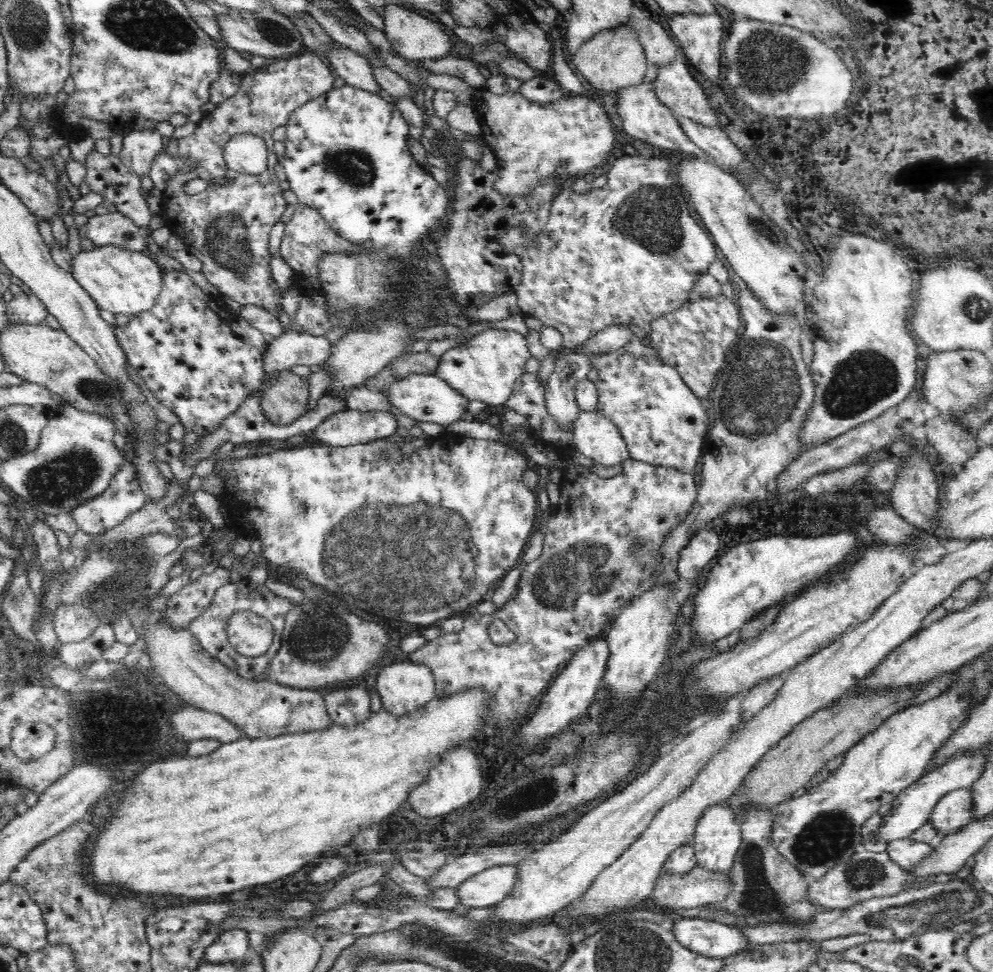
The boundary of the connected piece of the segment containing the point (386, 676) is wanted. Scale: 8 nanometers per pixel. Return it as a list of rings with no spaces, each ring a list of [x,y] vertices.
[[[405,660],[382,667],[376,673],[381,703],[394,714],[412,712],[434,698],[436,679],[426,663]]]

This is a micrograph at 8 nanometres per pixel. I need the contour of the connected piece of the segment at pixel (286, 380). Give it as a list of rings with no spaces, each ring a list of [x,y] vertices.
[[[290,370],[266,386],[261,405],[266,418],[286,428],[308,410],[310,380]]]

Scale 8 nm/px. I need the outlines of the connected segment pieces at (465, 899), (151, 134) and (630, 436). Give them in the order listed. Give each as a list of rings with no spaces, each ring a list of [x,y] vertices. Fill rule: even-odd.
[[[515,865],[490,866],[459,884],[456,888],[458,904],[471,908],[492,906],[510,892],[514,876],[516,876]]]
[[[130,129],[123,140],[119,157],[141,180],[150,177],[156,157],[165,150],[166,139],[160,133],[156,129],[142,131]]]
[[[585,344],[576,346],[575,350],[584,353],[588,361],[598,373],[595,385],[599,390],[597,409],[605,412],[618,425],[622,436],[626,441],[631,457],[642,460],[648,464],[670,467],[683,473],[695,473],[698,460],[702,456],[704,440],[706,440],[709,428],[709,408],[704,398],[694,394],[694,391],[681,377],[678,369],[668,364],[658,353],[640,354],[634,356],[626,352],[624,346],[610,348],[604,352],[593,352]]]

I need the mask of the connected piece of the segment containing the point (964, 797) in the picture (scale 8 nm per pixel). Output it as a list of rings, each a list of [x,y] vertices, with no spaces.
[[[970,787],[952,788],[938,798],[938,803],[930,812],[930,819],[937,830],[946,832],[968,822],[970,810]]]

